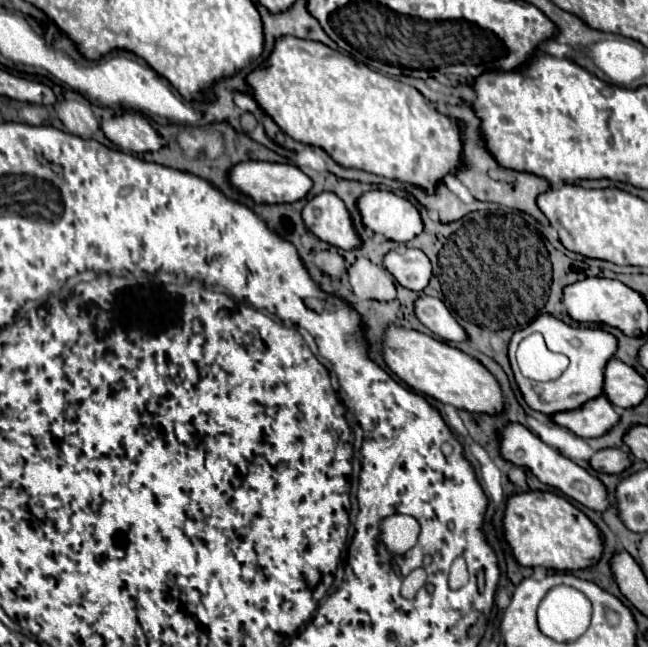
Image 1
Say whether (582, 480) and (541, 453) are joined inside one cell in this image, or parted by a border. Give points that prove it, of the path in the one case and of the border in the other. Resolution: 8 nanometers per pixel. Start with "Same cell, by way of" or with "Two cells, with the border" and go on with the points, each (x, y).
Same cell, by way of (560, 465)

